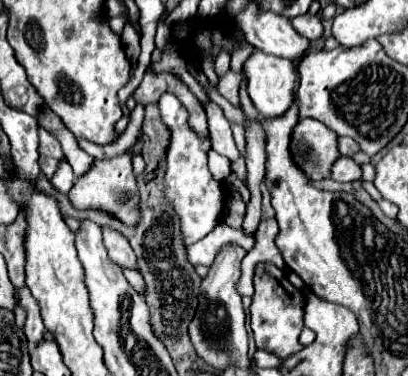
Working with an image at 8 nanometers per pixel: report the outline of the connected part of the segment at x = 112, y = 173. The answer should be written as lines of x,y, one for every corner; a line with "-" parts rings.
139,141
119,157
95,161
93,167
73,183
73,189
69,191
73,205
77,209
101,209
117,215
127,225
135,225
139,221
139,193
135,185
135,173
131,167
131,151
141,151

